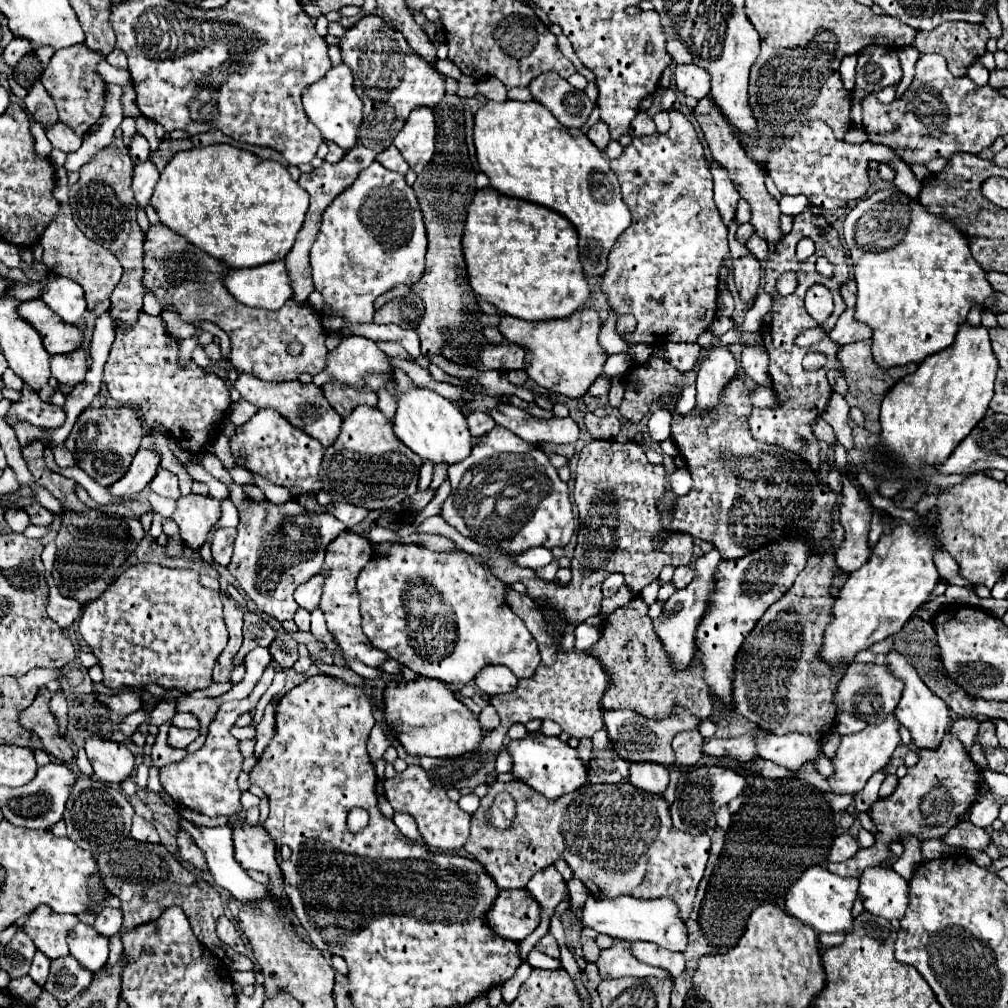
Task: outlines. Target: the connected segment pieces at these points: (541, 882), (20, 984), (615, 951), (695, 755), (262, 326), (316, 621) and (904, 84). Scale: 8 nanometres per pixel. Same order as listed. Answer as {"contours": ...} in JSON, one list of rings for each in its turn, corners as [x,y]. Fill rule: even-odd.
{"contours":[[[[547,866],[547,868],[535,872],[527,884],[527,890],[543,906],[543,914],[541,914],[541,926],[527,940],[519,942],[519,954],[523,954],[523,956],[527,956],[531,952],[531,948],[537,944],[537,940],[549,930],[549,918],[551,918],[555,906],[563,900],[565,892],[567,892],[565,880],[555,870],[555,866]]],[[[29,976],[11,980],[11,984],[9,984],[7,988],[9,988],[9,992],[11,992],[13,996],[23,998],[27,1004],[31,1004],[31,1002],[41,994],[41,990],[43,990],[43,988],[41,988],[37,982],[33,982]]],[[[617,942],[607,950],[601,950],[599,960],[597,960],[597,968],[601,978],[625,978],[625,976],[657,976],[657,978],[665,978],[669,976],[669,970],[665,968],[657,968],[657,966],[649,966],[639,962],[631,950],[627,942]]],[[[699,730],[679,732],[673,738],[673,752],[675,752],[677,764],[681,766],[697,764],[701,758],[701,744],[703,744],[703,736],[699,734]]],[[[163,224],[151,226],[147,236],[145,236],[145,276],[143,276],[143,286],[149,288],[151,292],[157,294],[161,306],[173,304],[181,318],[185,322],[193,320],[209,320],[221,326],[229,338],[231,338],[231,362],[239,372],[249,372],[261,380],[273,380],[273,382],[287,382],[287,380],[297,380],[303,372],[309,374],[319,374],[325,366],[325,356],[327,356],[327,346],[325,346],[325,328],[321,324],[321,316],[311,308],[311,306],[297,306],[292,299],[288,300],[279,310],[267,312],[261,308],[249,308],[241,302],[237,302],[227,288],[223,286],[223,276],[225,276],[225,266],[217,258],[205,254],[197,246],[189,244],[185,238],[181,238],[177,232],[169,230]],[[291,342],[301,342],[303,350],[301,354],[293,356],[287,352]]],[[[319,606],[311,612],[311,632],[313,632],[313,636],[315,636],[315,638],[323,640],[331,652],[335,652],[335,650],[339,648],[339,646],[335,646],[335,642],[331,640],[333,636],[331,636],[331,632],[329,632],[329,630],[327,630],[327,626],[325,626],[325,614],[321,612],[321,608],[319,608]]],[[[905,46],[897,50],[897,55],[903,70],[903,78],[897,88],[896,98],[900,98],[908,89],[915,75],[915,65],[920,56],[917,49],[912,46]]]]}

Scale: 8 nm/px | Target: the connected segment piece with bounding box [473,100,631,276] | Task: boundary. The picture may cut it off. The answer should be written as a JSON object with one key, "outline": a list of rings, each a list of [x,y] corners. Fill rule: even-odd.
{"outline":[[[489,100],[475,112],[473,142],[479,168],[487,174],[491,188],[505,196],[547,206],[565,216],[579,232],[579,252],[585,274],[601,276],[611,246],[631,224],[631,212],[621,200],[619,182],[605,154],[591,144],[585,134],[571,134],[551,110],[537,100]]]}

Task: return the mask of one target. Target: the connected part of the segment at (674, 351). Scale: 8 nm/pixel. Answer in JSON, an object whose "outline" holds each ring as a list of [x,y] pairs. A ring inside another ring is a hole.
{"outline":[[[667,342],[663,346],[663,352],[659,352],[659,350],[655,350],[655,352],[663,354],[663,358],[667,358],[675,368],[687,372],[699,362],[701,350],[703,348],[699,344],[683,344],[683,342],[681,344],[673,344],[673,342]]]}

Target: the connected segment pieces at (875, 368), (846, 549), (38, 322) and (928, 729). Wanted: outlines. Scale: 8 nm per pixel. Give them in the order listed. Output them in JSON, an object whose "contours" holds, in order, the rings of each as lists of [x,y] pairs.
{"contours":[[[[863,340],[863,342],[853,342],[853,344],[847,344],[839,350],[839,360],[841,360],[841,366],[843,366],[843,374],[845,374],[845,380],[849,384],[849,392],[845,394],[845,400],[849,406],[857,406],[863,410],[865,414],[865,428],[871,432],[871,434],[879,434],[881,426],[879,426],[879,406],[881,406],[881,400],[885,396],[885,392],[897,382],[901,380],[905,374],[911,374],[917,364],[905,364],[905,366],[891,366],[891,368],[883,368],[879,366],[875,360],[873,360],[873,354],[871,354],[871,340]]],[[[845,480],[843,492],[843,510],[841,522],[845,528],[843,546],[837,550],[837,566],[845,572],[861,568],[871,554],[869,546],[869,524],[871,524],[871,506],[861,500],[855,484]]],[[[41,298],[21,302],[17,314],[39,332],[49,354],[67,354],[81,346],[81,330],[77,326],[59,322],[59,318],[55,318],[55,312]]],[[[891,650],[891,652],[885,654],[885,660],[887,660],[887,666],[889,666],[891,674],[905,684],[901,702],[899,702],[899,706],[895,708],[897,720],[911,730],[913,742],[915,742],[919,748],[935,748],[935,746],[941,742],[941,738],[945,736],[945,730],[947,730],[947,724],[949,724],[949,710],[947,710],[947,706],[939,700],[939,696],[935,696],[935,694],[925,686],[925,682],[919,678],[917,670],[907,662],[907,658],[905,658],[901,652]]]]}

